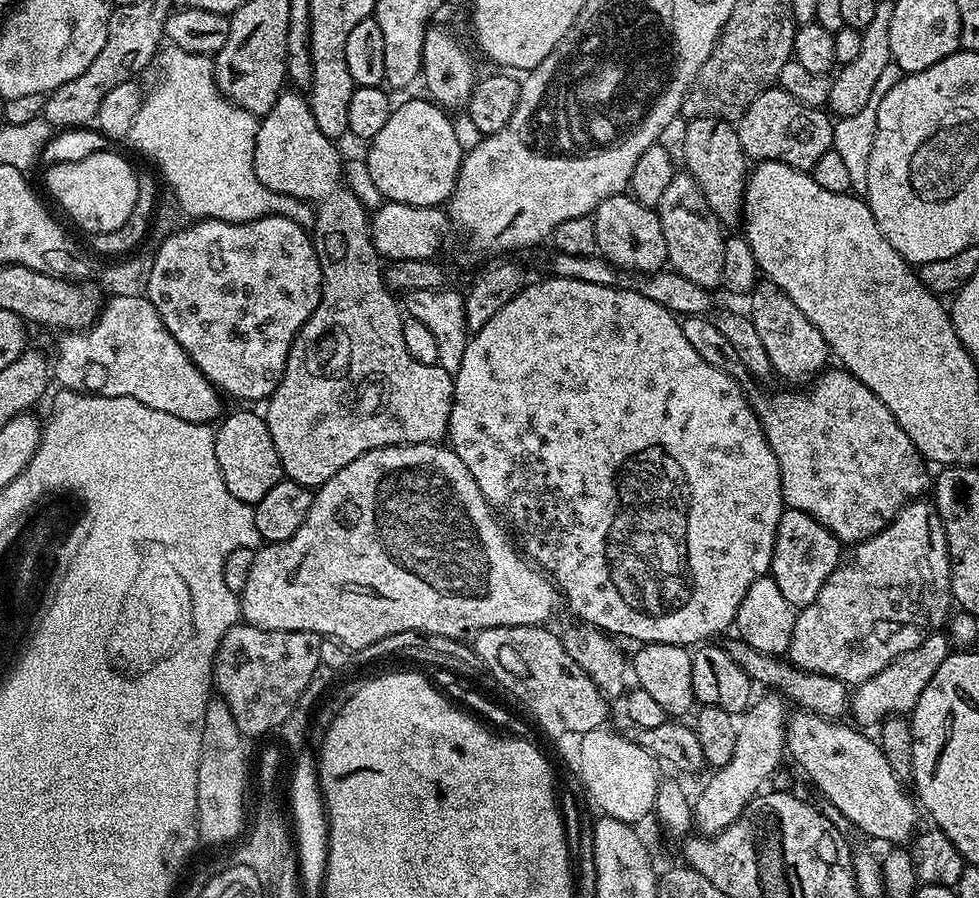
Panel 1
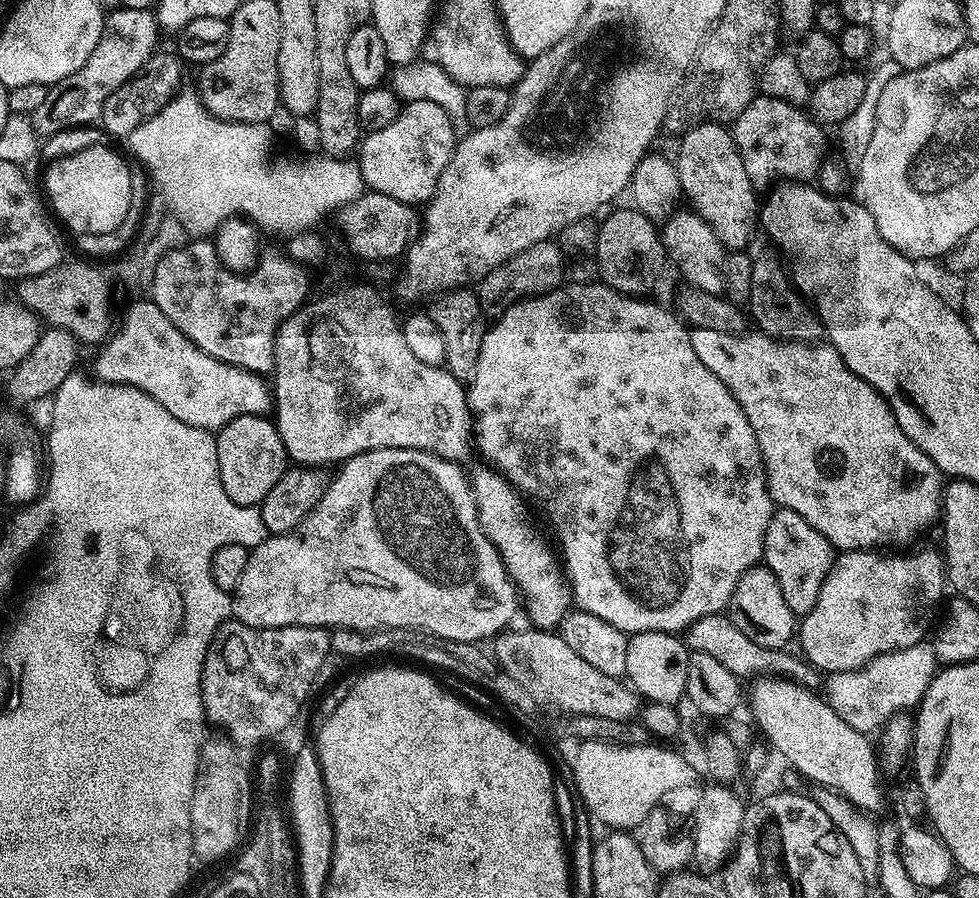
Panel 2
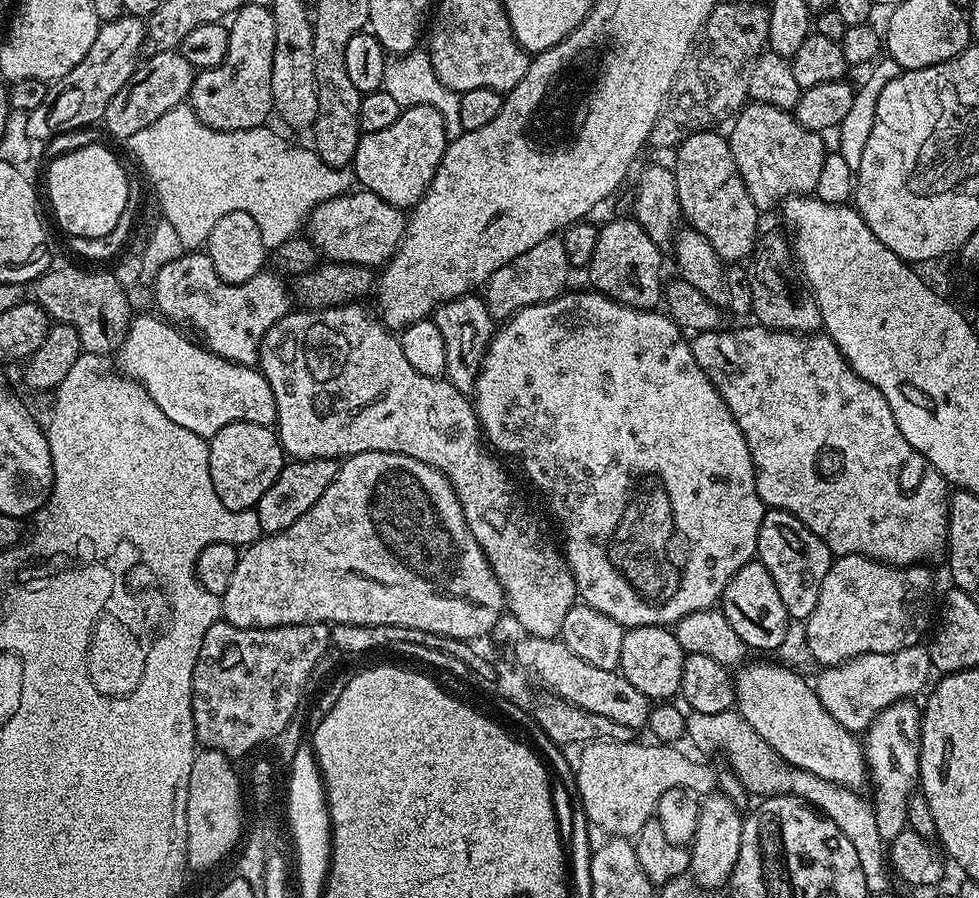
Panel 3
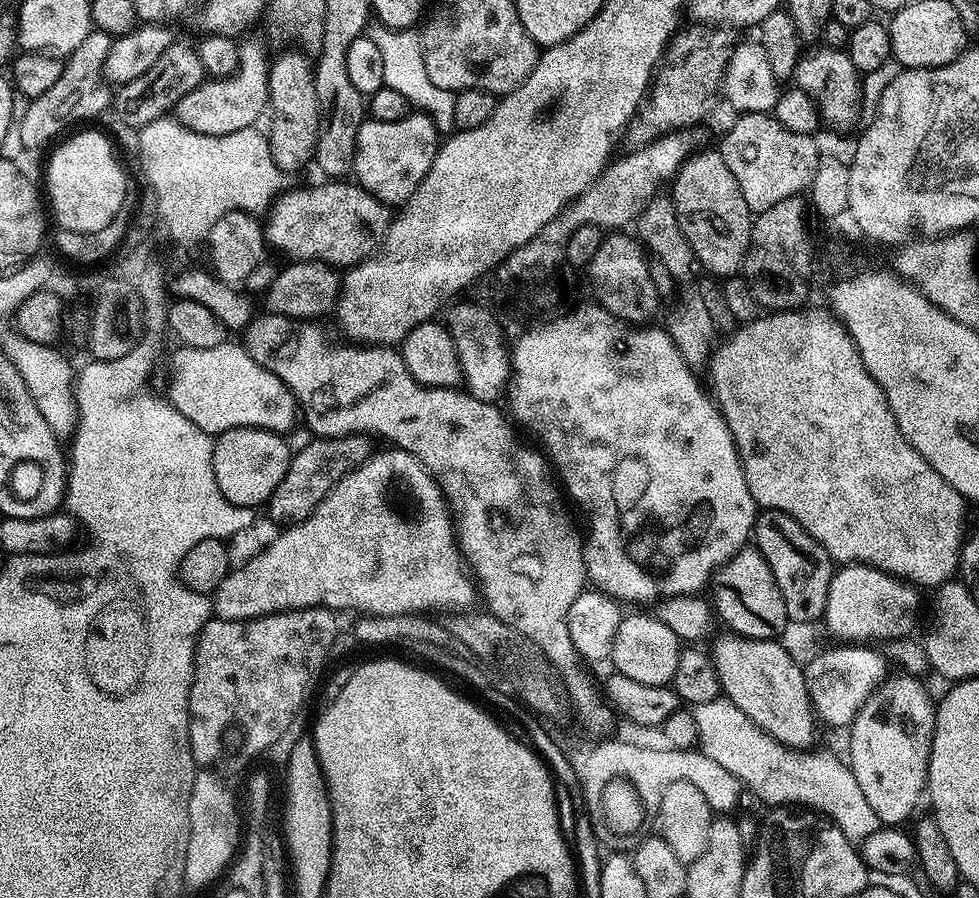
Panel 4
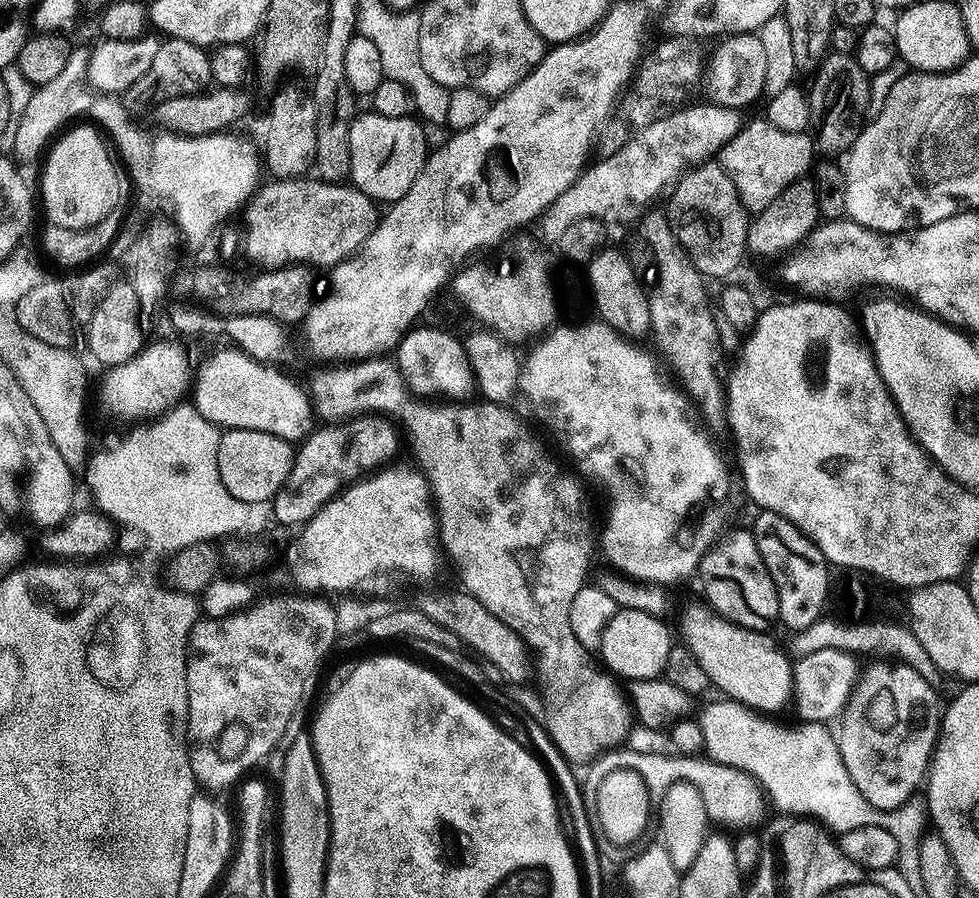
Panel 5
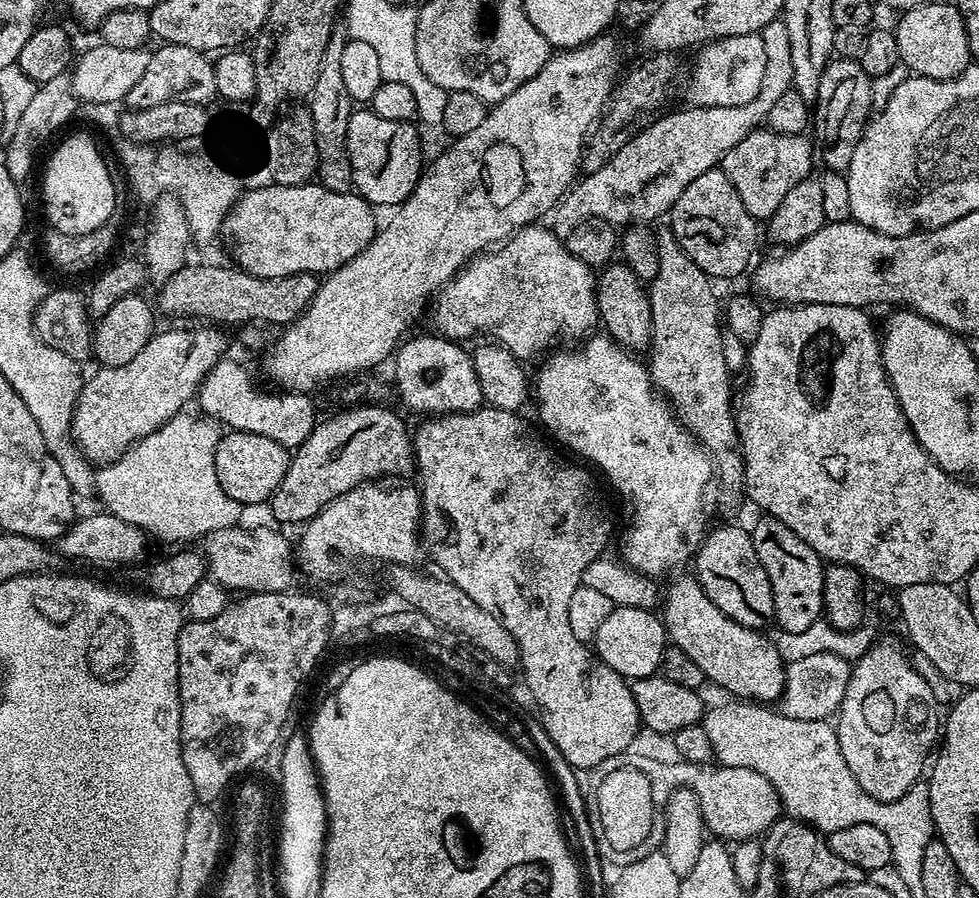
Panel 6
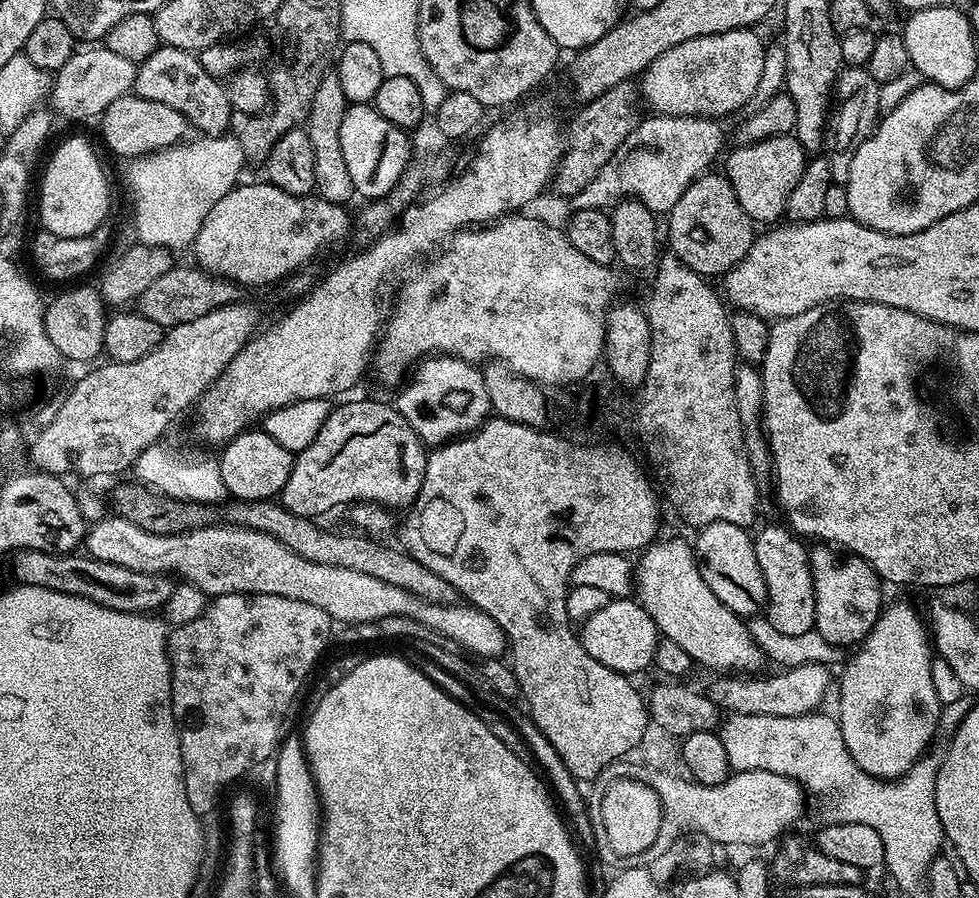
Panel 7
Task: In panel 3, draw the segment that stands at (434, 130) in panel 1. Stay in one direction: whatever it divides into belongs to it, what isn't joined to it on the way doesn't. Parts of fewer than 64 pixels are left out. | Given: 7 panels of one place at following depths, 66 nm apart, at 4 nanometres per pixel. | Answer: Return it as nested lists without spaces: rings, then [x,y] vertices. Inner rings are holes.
[[[414,106],[405,108],[400,113],[398,122],[391,126],[386,126],[386,130],[374,130],[365,132],[360,137],[356,147],[356,158],[354,161],[354,176],[360,180],[365,189],[373,192],[378,198],[393,204],[395,208],[411,210],[416,207],[416,203],[423,198],[426,190],[432,187],[432,179],[442,162],[444,152],[450,143],[448,132],[444,128],[444,119],[434,106]]]

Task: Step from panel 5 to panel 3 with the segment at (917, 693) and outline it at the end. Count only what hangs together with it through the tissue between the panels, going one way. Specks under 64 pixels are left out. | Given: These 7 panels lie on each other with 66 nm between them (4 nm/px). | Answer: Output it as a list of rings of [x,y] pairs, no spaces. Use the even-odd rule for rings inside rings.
[[[911,699],[899,700],[886,710],[882,710],[874,718],[874,722],[869,726],[867,732],[863,733],[862,743],[864,746],[864,761],[868,764],[869,781],[874,786],[874,798],[872,805],[875,812],[875,825],[878,827],[880,840],[890,842],[906,828],[906,808],[907,798],[915,789],[920,775],[920,717],[921,709],[916,708]]]

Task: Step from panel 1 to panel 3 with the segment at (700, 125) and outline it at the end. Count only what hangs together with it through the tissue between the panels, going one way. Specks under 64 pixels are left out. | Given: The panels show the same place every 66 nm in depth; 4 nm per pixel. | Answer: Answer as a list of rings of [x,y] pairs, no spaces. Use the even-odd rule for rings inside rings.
[[[705,130],[702,132],[689,132],[687,136],[684,137],[675,149],[676,152],[676,164],[674,163],[674,171],[676,174],[676,181],[678,182],[678,202],[680,203],[680,210],[683,219],[687,221],[691,227],[700,231],[706,239],[710,242],[710,246],[714,246],[714,250],[720,256],[721,261],[724,262],[744,262],[749,259],[752,255],[752,249],[756,247],[756,241],[758,239],[758,231],[756,232],[756,227],[760,224],[761,213],[754,206],[754,202],[750,198],[750,194],[746,190],[746,186],[742,182],[742,174],[738,172],[738,166],[734,162],[734,154],[730,150],[728,145],[727,135],[721,134],[719,136],[716,130]]]

